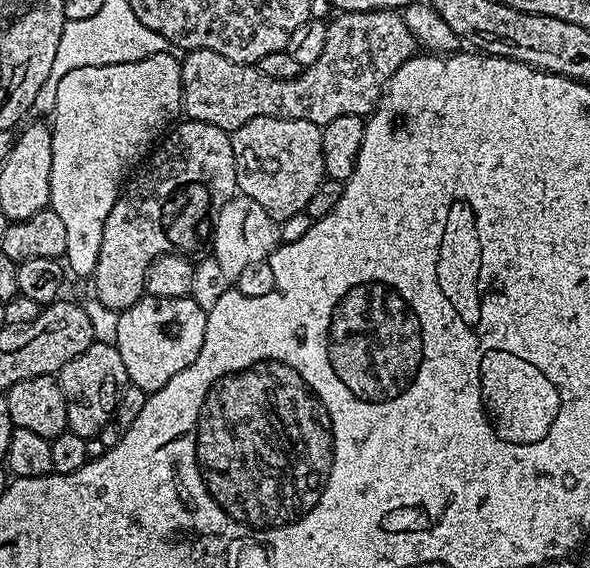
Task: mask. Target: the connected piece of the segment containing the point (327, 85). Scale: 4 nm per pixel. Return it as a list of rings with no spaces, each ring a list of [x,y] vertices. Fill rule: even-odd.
[[[396,10],[340,12],[333,15],[326,30],[326,46],[322,50],[322,58],[303,69],[300,76],[293,80],[270,78],[270,74],[262,74],[260,67],[255,64],[239,64],[222,58],[222,54],[214,50],[194,48],[185,55],[188,57],[180,60],[180,77],[184,91],[182,112],[187,119],[210,122],[210,126],[218,126],[229,134],[246,122],[263,116],[309,120],[321,126],[343,116],[367,117],[379,105],[384,90],[388,87],[388,80],[398,70],[398,66],[417,55],[417,52],[416,39],[410,34],[403,15]]]

